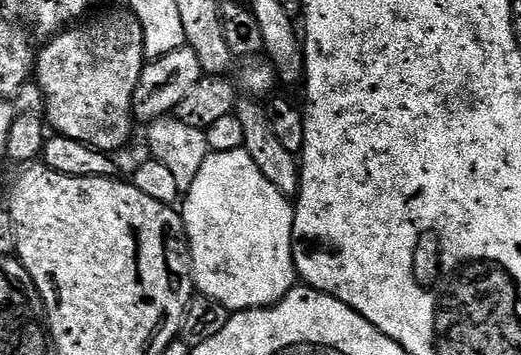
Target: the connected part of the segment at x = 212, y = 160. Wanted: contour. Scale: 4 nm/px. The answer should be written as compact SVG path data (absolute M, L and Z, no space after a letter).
M244 147L211 151L195 175L195 183L184 190L179 212L189 240L193 283L196 292L230 311L264 309L282 301L298 284L293 262L293 214L295 205L255 163Z

